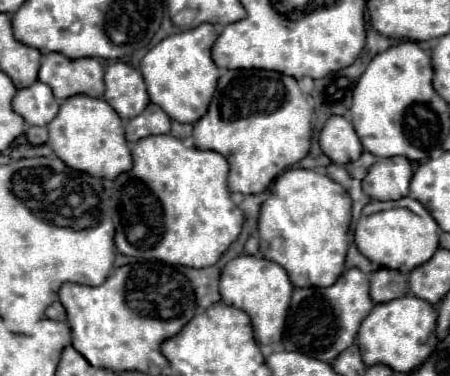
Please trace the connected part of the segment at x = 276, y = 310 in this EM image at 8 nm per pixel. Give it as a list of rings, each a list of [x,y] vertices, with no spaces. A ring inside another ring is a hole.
[[[240,254],[238,258],[232,258],[222,268],[222,274],[220,274],[222,302],[228,306],[246,310],[246,314],[250,314],[252,326],[254,326],[254,338],[258,338],[258,344],[280,342],[292,290],[294,290],[294,286],[288,280],[286,270],[280,264],[266,260],[260,254],[254,254],[254,256],[252,254]],[[258,330],[260,330],[260,336],[258,336]]]

